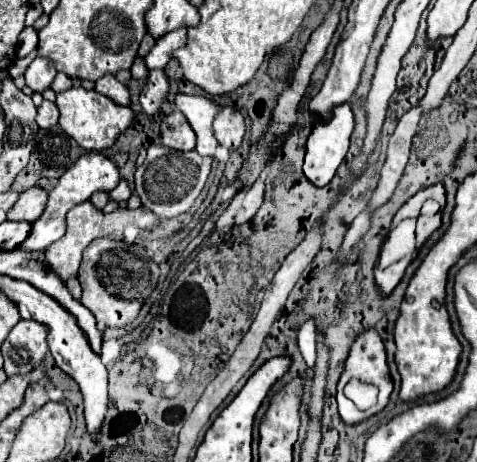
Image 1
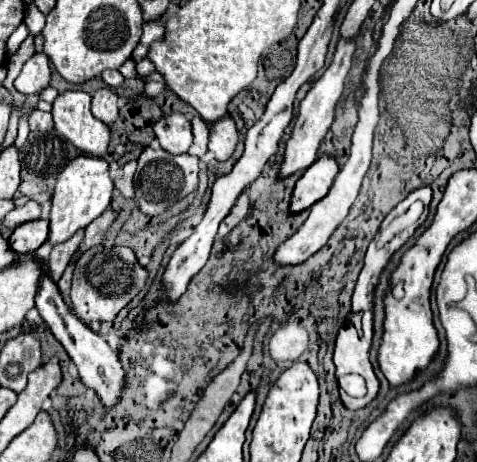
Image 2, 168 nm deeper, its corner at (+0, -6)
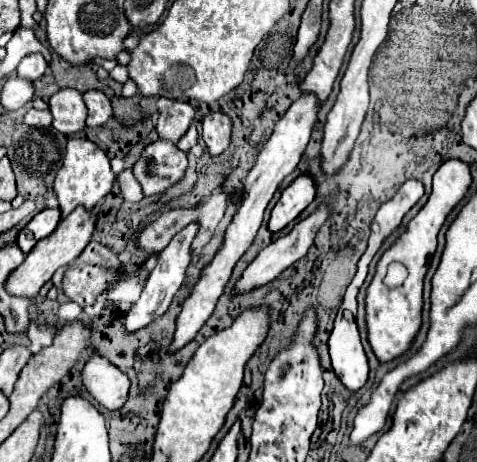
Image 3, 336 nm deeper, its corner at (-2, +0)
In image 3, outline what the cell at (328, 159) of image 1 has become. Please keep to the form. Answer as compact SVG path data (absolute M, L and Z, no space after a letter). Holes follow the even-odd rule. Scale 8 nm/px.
M300 176L296 178L280 196L276 206L270 212L268 220L268 230L278 232L284 226L288 226L312 200L316 194L316 186L310 176Z

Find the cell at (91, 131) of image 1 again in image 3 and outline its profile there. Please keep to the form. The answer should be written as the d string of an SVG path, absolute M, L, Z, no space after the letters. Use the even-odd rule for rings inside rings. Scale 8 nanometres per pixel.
M72 88L58 90L54 96L50 96L48 106L54 116L52 126L62 134L74 134L86 128L84 120L88 110L78 90L72 90Z

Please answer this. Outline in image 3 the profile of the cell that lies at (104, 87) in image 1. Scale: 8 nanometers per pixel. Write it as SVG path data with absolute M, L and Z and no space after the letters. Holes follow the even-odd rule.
M88 90L84 94L84 104L88 108L88 118L86 118L88 128L102 126L112 116L110 100L100 90Z

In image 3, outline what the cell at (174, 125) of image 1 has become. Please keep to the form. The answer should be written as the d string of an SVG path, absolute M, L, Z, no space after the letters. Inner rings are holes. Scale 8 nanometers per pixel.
M174 102L170 110L160 112L156 132L162 140L170 140L176 144L186 134L192 120L194 120L194 108L188 102Z

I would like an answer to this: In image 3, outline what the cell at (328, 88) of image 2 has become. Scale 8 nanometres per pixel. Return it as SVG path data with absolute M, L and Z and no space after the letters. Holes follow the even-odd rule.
M304 94L302 98L298 98L288 110L284 116L280 116L280 120L276 122L274 126L274 132L270 134L270 138L264 142L262 150L258 152L256 156L256 162L254 166L250 168L250 172L246 174L246 178L242 180L244 184L244 190L242 190L242 198L240 198L240 204L236 208L236 214L232 218L232 222L228 224L226 232L224 232L224 240L216 252L216 256L212 258L212 262L200 272L200 278L198 282L194 284L190 296L184 300L182 304L182 312L178 314L176 318L176 332L174 332L174 338L168 346L168 352L174 354L178 352L180 348L184 348L188 342L194 340L194 336L198 334L198 330L206 324L206 320L212 316L214 308L216 308L216 302L218 298L224 294L224 288L232 276L232 268L234 264L244 256L244 252L250 248L260 224L262 224L262 216L264 216L264 210L268 206L268 202L272 200L278 184L298 166L302 154L304 154L304 148L310 140L310 134L312 134L312 128L316 124L316 114L318 114L318 108L320 108L320 102L316 96L312 94Z

